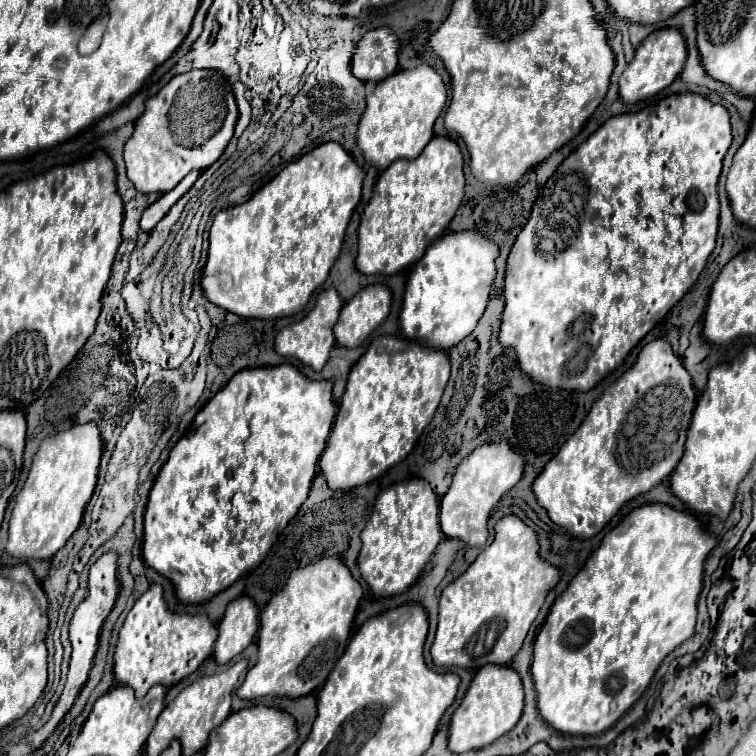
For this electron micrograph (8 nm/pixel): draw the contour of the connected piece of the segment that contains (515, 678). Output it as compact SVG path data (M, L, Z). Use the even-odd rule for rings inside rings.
M497 665L481 667L473 677L471 687L467 689L459 709L451 717L449 749L453 753L465 753L491 745L517 725L521 711L523 711L523 683L517 671L513 667Z

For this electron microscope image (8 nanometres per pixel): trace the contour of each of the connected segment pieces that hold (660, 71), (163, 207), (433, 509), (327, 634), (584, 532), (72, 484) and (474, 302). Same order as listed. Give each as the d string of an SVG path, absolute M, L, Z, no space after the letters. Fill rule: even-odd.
M659 29L653 31L635 51L633 61L627 65L623 75L619 77L619 97L625 103L637 103L643 99L649 99L669 87L673 79L683 71L687 59L687 47L685 37L677 29Z
M197 169L189 171L189 175L185 175L173 191L169 191L167 195L161 195L161 199L157 199L151 207L147 207L145 215L141 217L141 231L151 233L153 227L169 213L169 209L193 187L193 183L199 179L199 175L201 175L201 171L197 171Z
M407 479L385 489L361 531L363 549L359 569L375 595L399 595L421 575L437 545L443 539L439 527L439 499L425 479Z
M339 555L291 571L287 585L269 599L261 613L259 659L247 671L237 695L241 699L265 695L295 699L315 693L347 647L361 595L363 587L351 577Z
M665 339L649 341L641 349L635 365L627 369L607 391L603 391L603 395L593 403L589 415L583 419L581 427L565 441L561 451L535 479L535 497L547 511L549 519L573 537L595 537L627 501L665 481L677 467L683 457L683 445L695 403L697 393L691 383L691 375L683 367L681 357L673 353L671 343Z
M95 423L75 425L41 443L9 519L9 555L51 559L67 543L77 531L83 511L95 491L101 455L103 437Z
M477 229L445 233L429 245L423 259L419 259L409 275L403 309L401 329L409 339L419 339L435 349L451 349L465 339L481 319L493 279L497 275L497 243L481 235Z

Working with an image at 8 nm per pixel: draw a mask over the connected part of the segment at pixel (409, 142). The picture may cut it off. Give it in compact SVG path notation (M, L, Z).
M427 67L397 71L389 79L377 83L377 89L367 95L367 107L359 121L357 145L363 155L381 171L397 159L415 159L433 137L433 125L447 103L447 89L443 77Z

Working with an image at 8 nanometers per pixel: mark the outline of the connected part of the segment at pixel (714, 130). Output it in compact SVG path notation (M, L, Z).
M681 93L669 95L655 105L649 105L637 113L615 115L605 121L585 143L581 143L549 177L549 181L541 187L539 197L533 205L531 217L523 231L519 233L509 259L507 259L507 277L505 277L505 311L501 317L501 333L499 341L505 347L515 349L519 367L539 383L557 389L577 389L589 391L603 375L615 371L623 365L631 349L663 319L671 307L693 287L705 263L715 249L715 235L719 223L719 197L717 197L717 181L721 175L721 161L731 145L731 125L729 113L725 107L707 101L697 93Z

